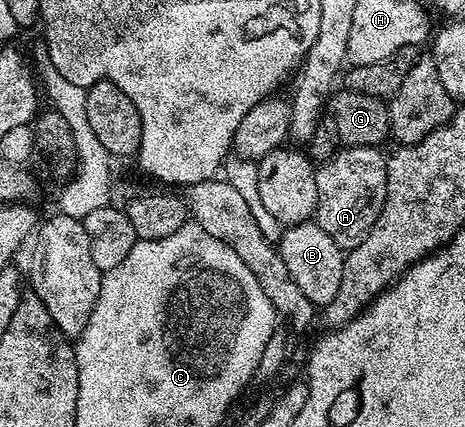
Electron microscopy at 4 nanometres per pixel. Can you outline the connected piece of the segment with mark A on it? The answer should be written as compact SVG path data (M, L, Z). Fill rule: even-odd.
M347 146L316 169L318 203L314 222L345 253L366 239L385 205L388 157L382 152L377 146Z

